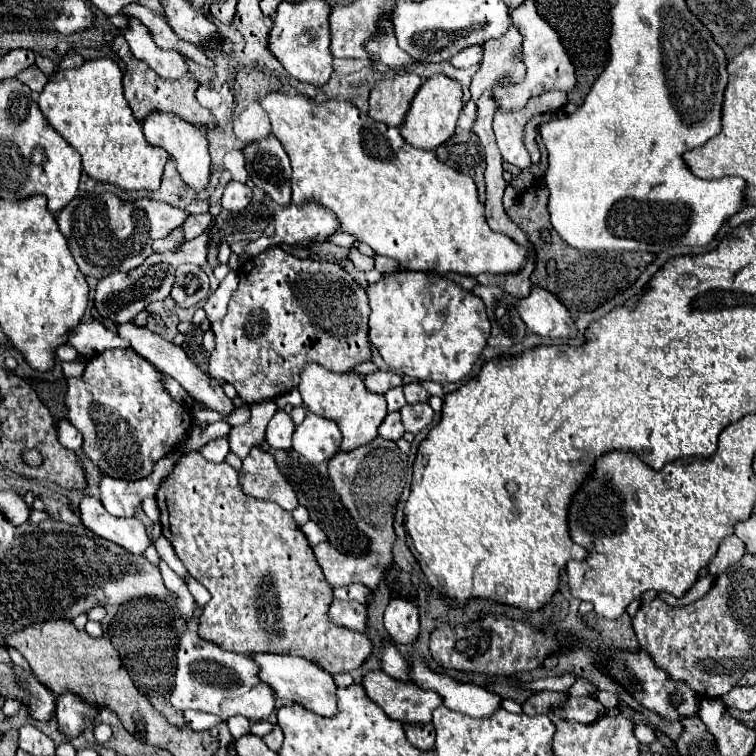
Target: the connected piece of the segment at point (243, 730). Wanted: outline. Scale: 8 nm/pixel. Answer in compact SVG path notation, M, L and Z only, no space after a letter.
M232 717L232 719L228 719L228 727L230 727L232 737L242 737L242 735L250 733L250 721L246 717Z

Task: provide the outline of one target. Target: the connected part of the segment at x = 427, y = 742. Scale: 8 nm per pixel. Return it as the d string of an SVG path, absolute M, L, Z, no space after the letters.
M426 723L426 725L404 725L404 731L406 731L408 741L416 749L422 749L422 751L434 749L436 733L434 733L434 727L430 723Z

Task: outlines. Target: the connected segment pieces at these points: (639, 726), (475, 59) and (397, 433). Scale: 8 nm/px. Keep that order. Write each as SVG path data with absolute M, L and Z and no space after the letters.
M634 723L634 731L638 731L638 741L640 743L644 743L644 745L648 745L648 743L652 743L652 741L656 741L656 735L654 735L654 731L648 727L648 725L644 725L644 723Z
M474 45L470 49L464 49L460 51L458 55L454 55L450 59L450 65L458 67L458 69L466 69L466 67L472 67L472 65L478 65L482 61L482 47Z
M388 413L388 415L386 415L386 419L384 419L382 425L380 425L380 435L382 435L384 439L390 439L390 441L402 439L404 427L402 427L402 421L400 421L400 415L398 415L398 413Z

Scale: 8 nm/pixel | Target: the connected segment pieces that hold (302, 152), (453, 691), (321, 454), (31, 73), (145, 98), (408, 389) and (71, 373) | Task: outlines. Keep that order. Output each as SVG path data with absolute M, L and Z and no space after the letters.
M268 93L260 105L272 123L272 133L280 139L292 163L292 203L318 199L338 217L344 233L368 243L374 253L394 259L402 269L472 277L480 273L498 275L524 269L528 259L526 247L488 227L474 181L438 161L434 151L408 145L398 127L388 127L370 119L350 101L332 99L316 105L302 95Z
M422 657L412 659L410 677L412 683L442 695L444 705L448 709L466 713L470 717L488 717L500 707L502 701L498 693L492 693L484 687L478 687L474 683L456 683L446 675L432 673L428 663Z
M310 411L306 413L304 421L296 425L292 435L292 447L300 453L302 459L314 465L332 459L332 455L340 451L340 441L342 433L338 425Z
M30 65L28 69L20 71L20 73L16 75L16 79L22 81L24 85L28 85L32 91L42 91L44 85L46 85L46 81L48 81L48 77L46 77L36 65Z
M116 37L112 41L112 53L118 55L120 61L126 65L126 71L122 77L124 97L126 97L126 101L128 101L128 105L130 105L130 109L138 121L144 121L150 113L174 113L196 127L214 127L216 125L212 113L196 101L196 89L200 83L190 69L188 69L188 73L184 73L178 79L162 79L154 69L150 69L146 63L142 63L140 59L136 59L132 55L124 37Z
M420 383L404 385L404 395L406 395L408 403L424 403L430 399L430 393Z
M78 357L76 361L70 361L70 363L62 363L64 375L66 377L82 377L84 369L86 369L86 363L88 363L88 359L84 359L84 357Z

